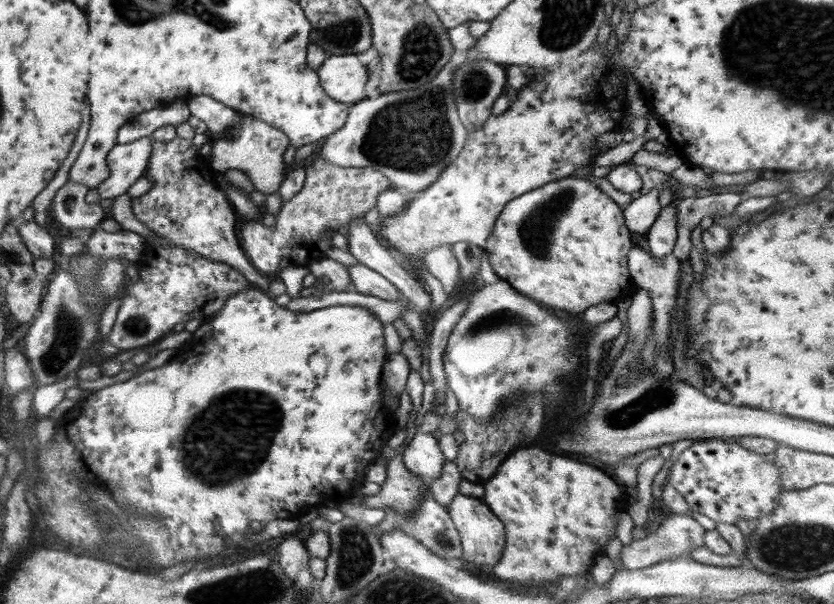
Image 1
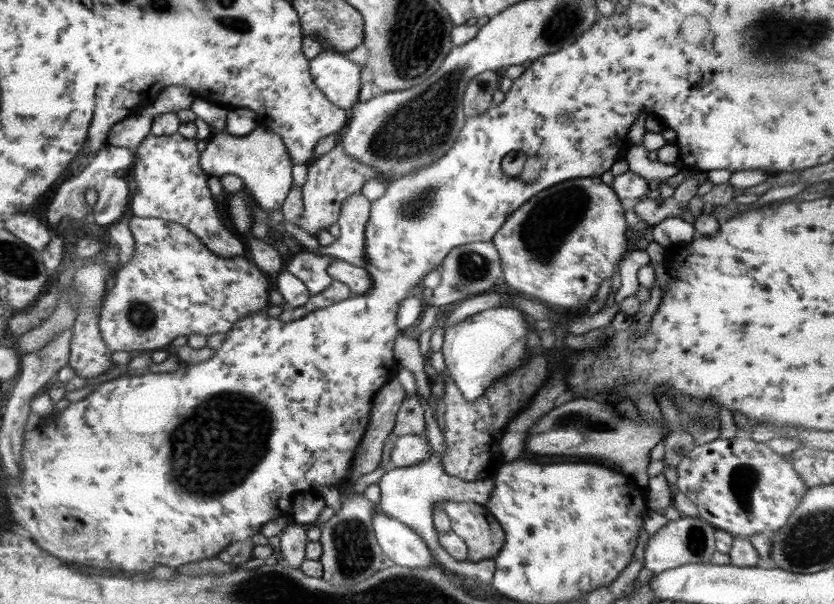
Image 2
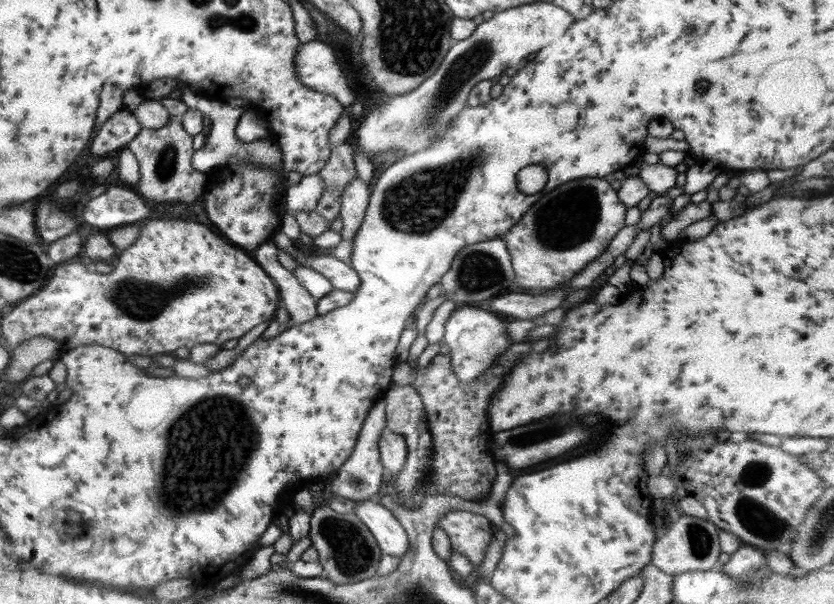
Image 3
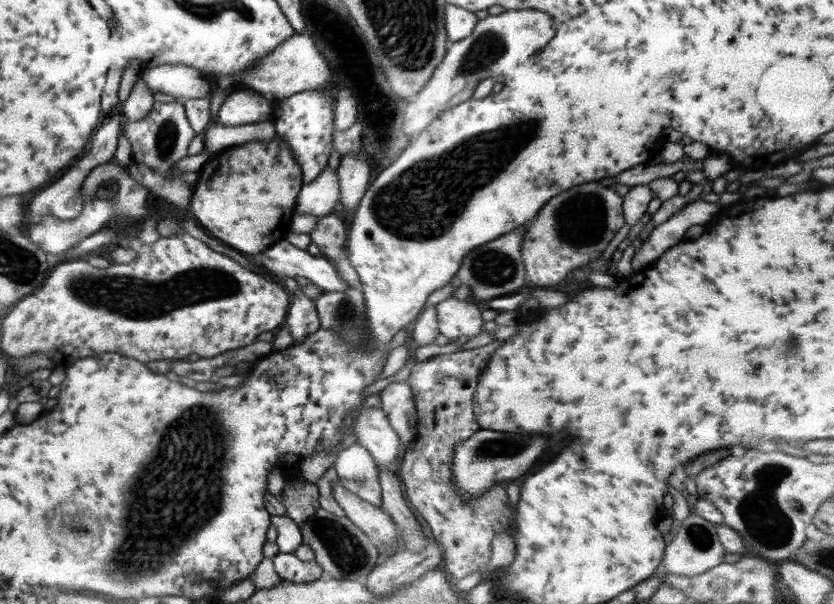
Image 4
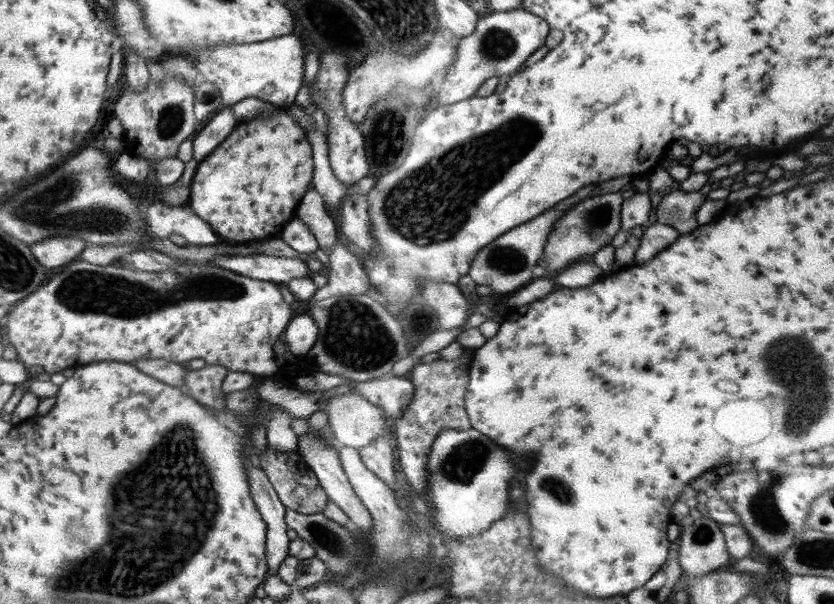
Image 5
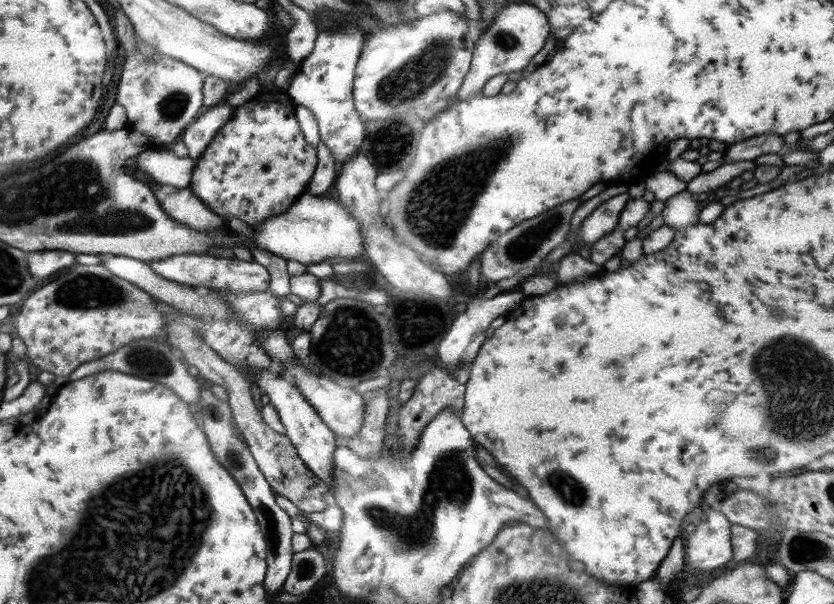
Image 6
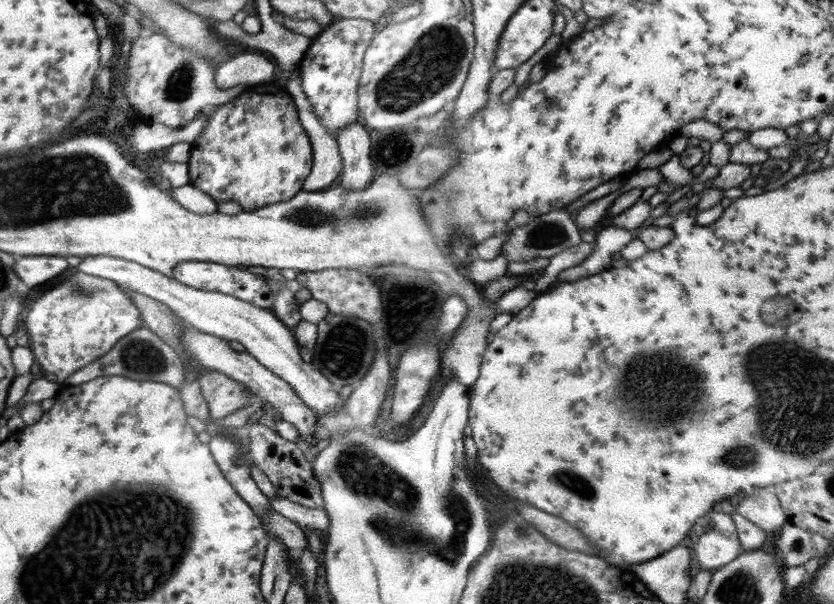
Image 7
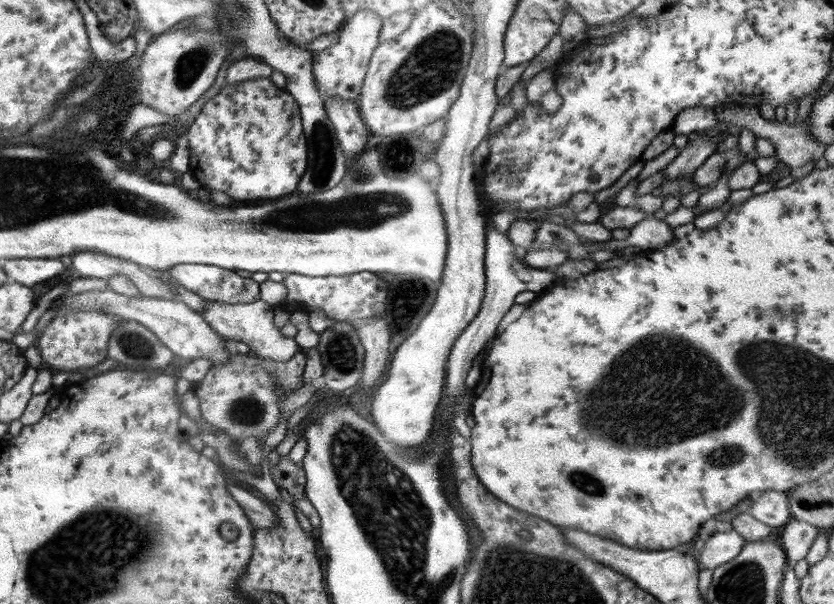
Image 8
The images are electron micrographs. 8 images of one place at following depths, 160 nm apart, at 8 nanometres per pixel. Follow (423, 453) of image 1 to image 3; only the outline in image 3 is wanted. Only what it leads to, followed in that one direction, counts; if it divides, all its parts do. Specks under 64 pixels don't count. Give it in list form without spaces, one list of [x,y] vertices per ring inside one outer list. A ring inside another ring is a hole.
[[[387,426],[382,429],[378,441],[384,471],[398,474],[406,464],[407,444],[402,435],[392,432]]]

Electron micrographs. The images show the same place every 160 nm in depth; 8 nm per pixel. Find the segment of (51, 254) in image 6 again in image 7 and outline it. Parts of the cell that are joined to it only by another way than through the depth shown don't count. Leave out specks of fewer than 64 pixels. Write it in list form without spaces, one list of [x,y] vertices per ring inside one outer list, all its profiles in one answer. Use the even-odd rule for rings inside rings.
[[[16,256],[16,262],[18,264],[13,266],[15,274],[30,288],[58,276],[70,267],[65,257],[58,256]]]

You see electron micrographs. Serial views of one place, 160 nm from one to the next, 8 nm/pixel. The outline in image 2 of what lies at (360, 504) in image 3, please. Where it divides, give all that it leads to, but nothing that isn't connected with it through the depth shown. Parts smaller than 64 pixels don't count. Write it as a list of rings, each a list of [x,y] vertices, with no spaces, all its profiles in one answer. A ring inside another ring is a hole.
[[[376,511],[372,526],[382,552],[396,565],[408,568],[424,568],[436,561],[424,539],[399,520]]]

